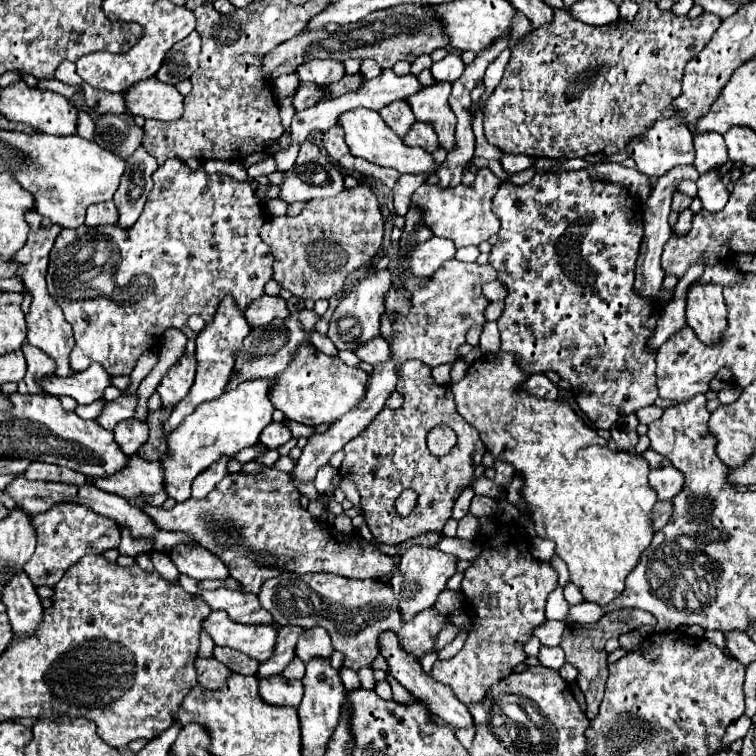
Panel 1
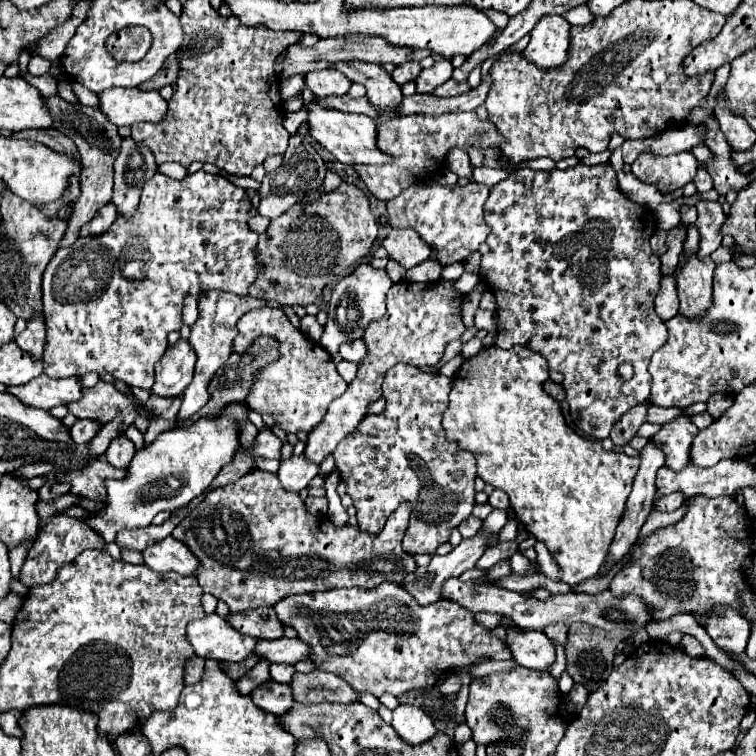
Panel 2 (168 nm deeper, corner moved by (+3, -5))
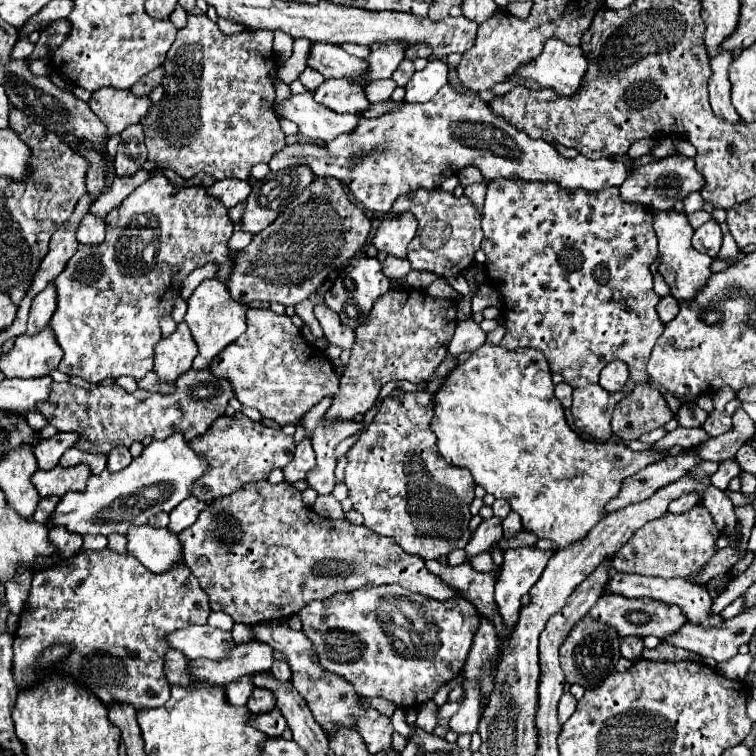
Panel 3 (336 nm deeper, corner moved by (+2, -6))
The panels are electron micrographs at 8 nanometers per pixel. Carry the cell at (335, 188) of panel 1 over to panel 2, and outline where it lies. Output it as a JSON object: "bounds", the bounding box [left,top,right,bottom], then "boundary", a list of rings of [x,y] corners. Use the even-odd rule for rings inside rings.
{"bounds":[258,197,296,219],"boundary":[[[260,197],[258,215],[264,215],[268,219],[276,219],[284,211],[288,211],[294,203],[296,203],[296,197]]]}

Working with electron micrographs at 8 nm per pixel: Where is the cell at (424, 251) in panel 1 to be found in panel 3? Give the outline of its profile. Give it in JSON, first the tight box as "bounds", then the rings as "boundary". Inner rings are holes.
{"bounds":[373,214,417,260],"boundary":[[[387,214],[375,232],[373,246],[377,246],[377,250],[381,252],[387,252],[389,256],[405,260],[407,246],[415,238],[415,232],[417,232],[417,220],[413,214],[401,214],[401,216]]]}

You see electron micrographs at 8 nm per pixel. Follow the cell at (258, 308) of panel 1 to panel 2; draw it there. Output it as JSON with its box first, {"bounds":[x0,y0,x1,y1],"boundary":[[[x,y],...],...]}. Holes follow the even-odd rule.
{"bounds":[232,307,346,433],"boundary":[[[260,307],[248,311],[240,319],[238,337],[232,343],[232,353],[244,355],[250,349],[250,345],[262,335],[270,335],[278,339],[280,357],[254,375],[254,385],[246,397],[246,405],[260,415],[264,413],[272,415],[276,425],[286,433],[296,433],[296,431],[308,433],[324,419],[328,405],[344,393],[346,381],[338,375],[330,353],[322,349],[320,343],[308,339],[302,331],[298,331],[286,319],[286,315],[274,307]]]}

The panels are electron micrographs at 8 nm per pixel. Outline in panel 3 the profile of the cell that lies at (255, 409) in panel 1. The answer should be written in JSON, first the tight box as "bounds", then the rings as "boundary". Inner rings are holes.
{"bounds":[55,434,209,534],"boundary":[[[171,434],[165,440],[153,440],[143,448],[143,454],[135,458],[121,472],[103,470],[99,476],[89,478],[85,492],[65,494],[55,512],[55,526],[65,526],[75,534],[127,534],[129,526],[143,526],[159,512],[171,512],[181,500],[189,498],[193,484],[201,474],[209,470],[209,462],[203,454],[191,450],[183,434]]]}

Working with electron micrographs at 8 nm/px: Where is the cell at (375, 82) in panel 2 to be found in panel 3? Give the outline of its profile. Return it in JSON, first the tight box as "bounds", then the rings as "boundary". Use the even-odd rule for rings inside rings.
{"bounds":[307,42,369,82],"boundary":[[[317,42],[311,46],[307,66],[321,72],[325,78],[361,78],[361,82],[365,82],[365,70],[369,68],[365,66],[365,60],[355,58],[343,48],[325,42]]]}

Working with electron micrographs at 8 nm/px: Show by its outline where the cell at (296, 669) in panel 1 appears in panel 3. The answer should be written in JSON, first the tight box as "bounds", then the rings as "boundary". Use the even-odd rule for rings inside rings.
{"bounds":[271,662,291,682],"boundary":[[[275,662],[271,668],[271,674],[279,680],[279,682],[289,682],[291,680],[291,670],[287,662]]]}

